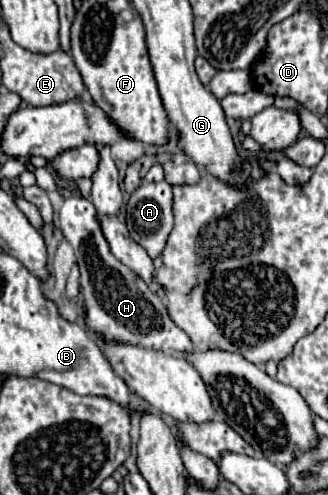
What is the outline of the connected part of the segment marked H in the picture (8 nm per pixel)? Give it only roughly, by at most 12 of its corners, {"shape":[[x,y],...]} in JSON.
{"shape":[[95,205],[59,227],[81,269],[85,325],[157,351],[195,347],[165,303],[113,257]]}

